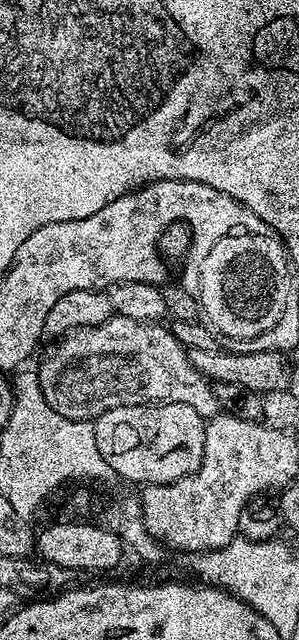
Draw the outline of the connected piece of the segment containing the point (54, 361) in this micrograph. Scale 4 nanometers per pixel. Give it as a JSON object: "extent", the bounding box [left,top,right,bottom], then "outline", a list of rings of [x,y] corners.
{"extent":[38,314,221,420],"outline":[[[116,314],[97,326],[83,326],[65,334],[48,350],[48,355],[38,365],[42,396],[46,396],[46,404],[54,408],[60,416],[70,420],[95,420],[102,412],[110,412],[110,408],[123,406],[161,406],[162,404],[190,404],[194,412],[204,419],[214,418],[221,413],[220,401],[214,396],[212,382],[194,368],[188,359],[188,350],[160,322],[143,322],[130,320],[126,316]]]}

